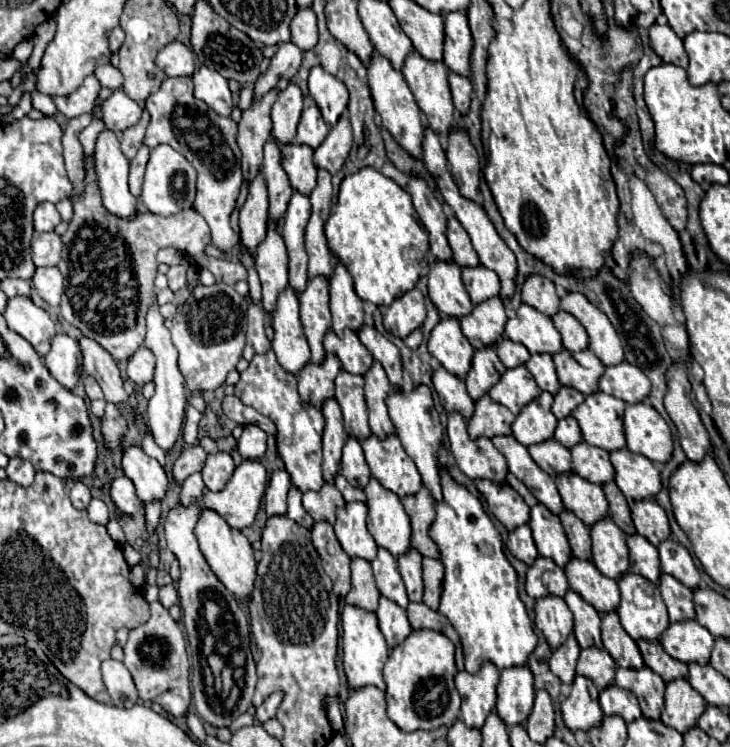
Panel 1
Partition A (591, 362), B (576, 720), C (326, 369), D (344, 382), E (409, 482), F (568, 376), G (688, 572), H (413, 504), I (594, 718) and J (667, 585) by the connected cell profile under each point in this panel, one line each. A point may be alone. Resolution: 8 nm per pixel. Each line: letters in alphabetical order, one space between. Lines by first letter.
A F
B I
C
D
E
G
H
J

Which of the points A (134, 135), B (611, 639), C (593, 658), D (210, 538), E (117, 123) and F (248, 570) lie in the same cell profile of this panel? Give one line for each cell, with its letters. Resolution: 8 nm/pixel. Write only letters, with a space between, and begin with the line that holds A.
A
B
C
D F
E

